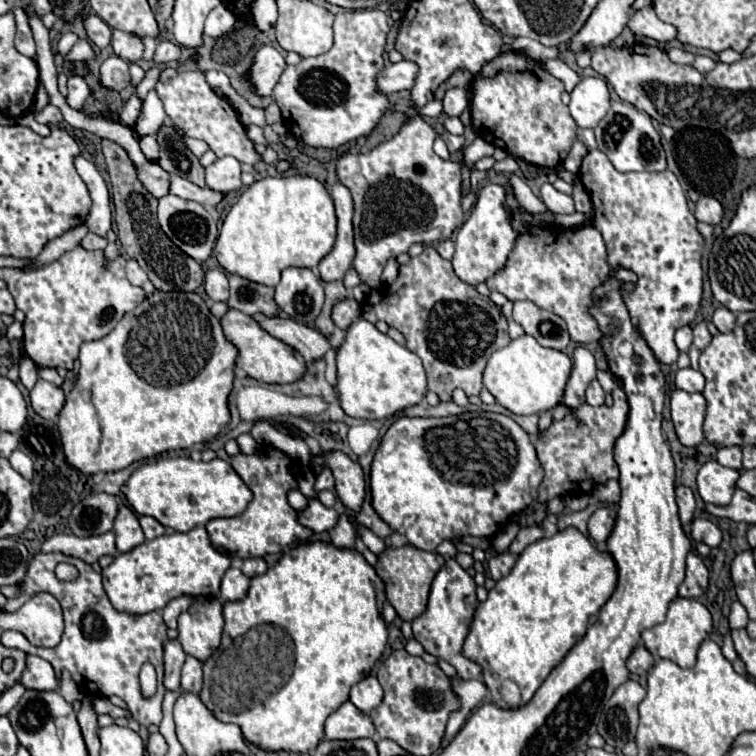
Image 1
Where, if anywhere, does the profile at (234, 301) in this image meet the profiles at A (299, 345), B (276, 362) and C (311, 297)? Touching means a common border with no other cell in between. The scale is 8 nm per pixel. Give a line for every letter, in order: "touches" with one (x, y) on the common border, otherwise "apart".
A: touches (265, 314)
B: touches (240, 311)
C: touches (275, 300)

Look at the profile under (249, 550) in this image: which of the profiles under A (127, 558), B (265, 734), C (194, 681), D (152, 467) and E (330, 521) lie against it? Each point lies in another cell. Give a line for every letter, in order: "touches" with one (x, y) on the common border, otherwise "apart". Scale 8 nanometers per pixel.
A: touches (215, 546)
B: touches (302, 542)
C: apart
D: touches (245, 485)
E: touches (304, 525)

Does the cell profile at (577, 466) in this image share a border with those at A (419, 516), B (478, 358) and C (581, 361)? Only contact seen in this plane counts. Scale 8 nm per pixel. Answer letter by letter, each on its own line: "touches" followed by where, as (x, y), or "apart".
A: touches (541, 467)
B: apart
C: touches (576, 407)

